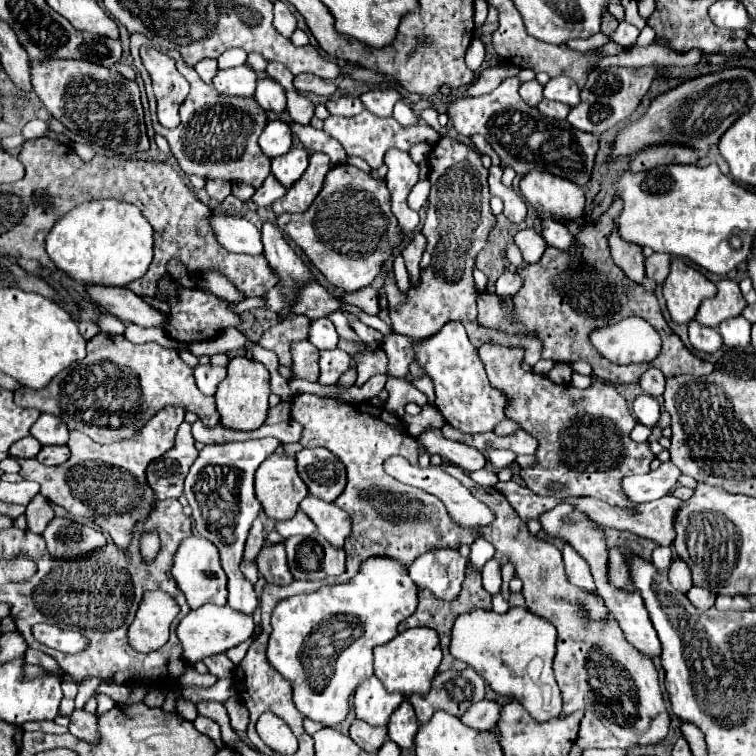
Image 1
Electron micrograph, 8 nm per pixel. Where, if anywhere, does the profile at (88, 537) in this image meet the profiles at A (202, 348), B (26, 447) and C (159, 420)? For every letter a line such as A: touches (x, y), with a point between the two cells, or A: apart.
A: apart
B: apart
C: touches (101, 530)

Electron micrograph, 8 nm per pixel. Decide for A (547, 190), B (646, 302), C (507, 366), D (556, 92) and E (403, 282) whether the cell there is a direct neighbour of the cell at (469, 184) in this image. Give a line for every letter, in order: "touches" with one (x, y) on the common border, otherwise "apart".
A: apart
B: touches (485, 325)
C: touches (506, 346)
D: apart
E: touches (397, 285)

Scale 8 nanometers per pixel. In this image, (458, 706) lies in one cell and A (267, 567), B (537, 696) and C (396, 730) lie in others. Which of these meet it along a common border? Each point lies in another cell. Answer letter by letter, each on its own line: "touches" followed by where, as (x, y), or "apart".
A: apart
B: touches (478, 673)
C: touches (414, 710)

